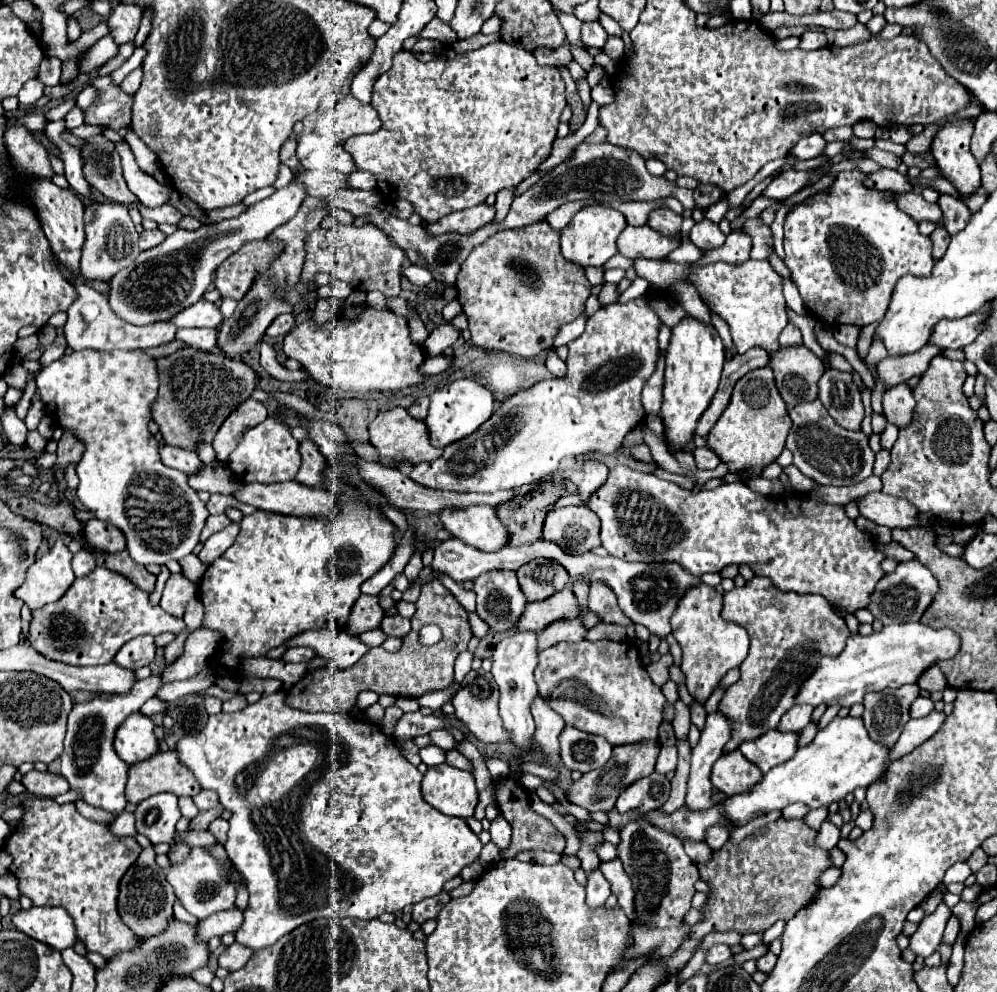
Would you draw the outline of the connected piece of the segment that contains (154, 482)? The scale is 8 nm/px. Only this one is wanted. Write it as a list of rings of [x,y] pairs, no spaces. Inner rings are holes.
[[[82,350],[62,356],[48,364],[38,376],[36,386],[40,400],[46,404],[48,416],[54,424],[60,424],[64,430],[74,430],[74,434],[86,442],[84,456],[78,464],[78,500],[104,522],[114,524],[126,536],[126,550],[142,566],[148,564],[166,564],[168,560],[180,560],[188,556],[198,544],[200,530],[208,518],[204,502],[198,498],[196,490],[188,486],[184,472],[168,468],[158,456],[158,442],[148,432],[146,424],[150,420],[150,404],[158,392],[158,374],[152,356],[146,356],[142,350],[122,352],[94,352]]]

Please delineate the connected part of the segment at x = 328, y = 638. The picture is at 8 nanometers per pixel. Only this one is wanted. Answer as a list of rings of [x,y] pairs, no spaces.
[[[328,628],[302,632],[300,636],[294,636],[292,640],[284,642],[284,646],[286,648],[292,648],[292,646],[310,647],[327,663],[340,669],[350,668],[368,652],[368,646],[362,644],[360,638],[352,638],[346,632],[332,632]]]

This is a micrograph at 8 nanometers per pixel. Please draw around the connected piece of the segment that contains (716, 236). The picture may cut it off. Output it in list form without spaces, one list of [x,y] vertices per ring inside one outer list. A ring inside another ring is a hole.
[[[704,218],[702,222],[698,222],[692,232],[690,232],[690,240],[704,252],[704,250],[712,250],[712,248],[720,248],[726,242],[724,232],[720,230],[718,224],[714,224],[712,220]]]

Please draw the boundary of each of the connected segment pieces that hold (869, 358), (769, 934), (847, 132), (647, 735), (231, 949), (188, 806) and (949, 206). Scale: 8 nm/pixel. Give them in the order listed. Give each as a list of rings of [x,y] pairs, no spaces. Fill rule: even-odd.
[[[875,338],[870,346],[864,363],[869,368],[876,368],[880,361],[888,357],[888,352],[879,338]]]
[[[780,920],[780,922],[776,922],[774,926],[770,926],[770,928],[764,932],[764,944],[770,944],[772,940],[780,938],[780,934],[784,932],[784,926],[786,926],[786,920]]]
[[[844,126],[844,128],[830,128],[830,130],[826,130],[826,134],[824,134],[826,142],[846,140],[846,138],[850,138],[850,136],[852,136],[852,128],[850,128],[850,126]]]
[[[614,640],[560,642],[540,652],[540,664],[534,674],[536,674],[540,698],[550,708],[554,708],[554,712],[558,712],[568,726],[574,726],[588,734],[604,736],[612,746],[658,738],[658,726],[662,722],[662,708],[666,704],[666,698],[662,690],[648,676],[646,666],[642,664],[634,642],[628,642],[628,640],[624,642],[614,642]]]
[[[235,942],[231,946],[227,947],[225,951],[219,956],[219,967],[225,968],[232,972],[232,970],[240,970],[248,958],[252,956],[252,950],[250,948],[244,948],[243,945]]]
[[[186,796],[178,798],[178,806],[180,806],[180,812],[182,812],[186,818],[194,818],[194,816],[198,814],[198,808],[194,806],[192,798],[186,798]]]
[[[940,194],[938,206],[940,206],[942,212],[944,212],[942,226],[948,228],[950,234],[960,232],[960,230],[968,224],[968,220],[970,220],[970,216],[972,216],[970,210],[968,210],[968,206],[966,206],[964,202],[960,202],[958,198],[950,196],[950,194]]]

